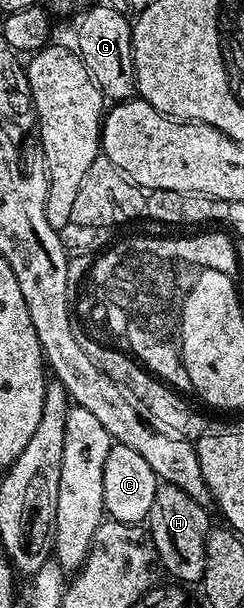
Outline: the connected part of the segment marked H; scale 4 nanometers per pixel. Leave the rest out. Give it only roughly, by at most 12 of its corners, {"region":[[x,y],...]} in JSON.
{"region":[[161,483],[146,531],[161,569],[199,585],[210,531],[205,505]]}

